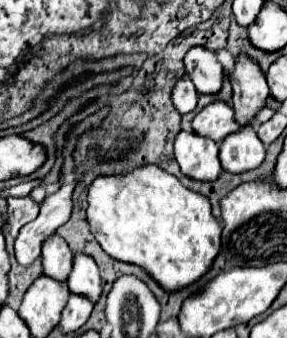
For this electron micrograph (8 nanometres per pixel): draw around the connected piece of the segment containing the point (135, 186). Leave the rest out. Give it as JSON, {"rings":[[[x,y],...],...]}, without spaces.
{"rings":[[[157,164],[137,166],[121,176],[99,176],[91,182],[87,192],[87,220],[91,234],[103,246],[103,250],[123,262],[143,266],[163,288],[175,292],[199,280],[213,264],[221,250],[221,224],[211,212],[207,196],[185,188],[173,174],[165,172]]]}

